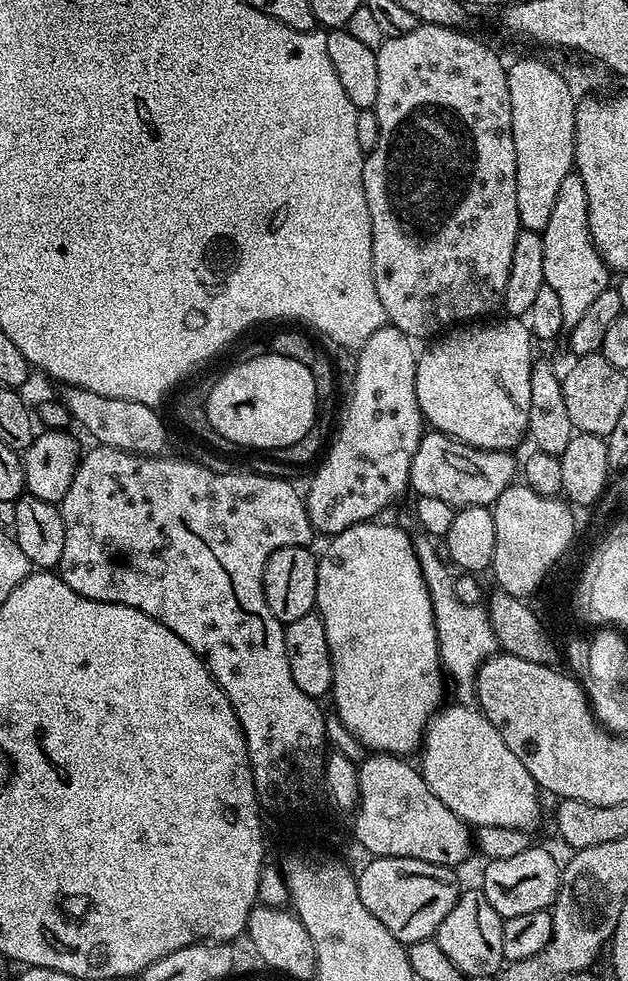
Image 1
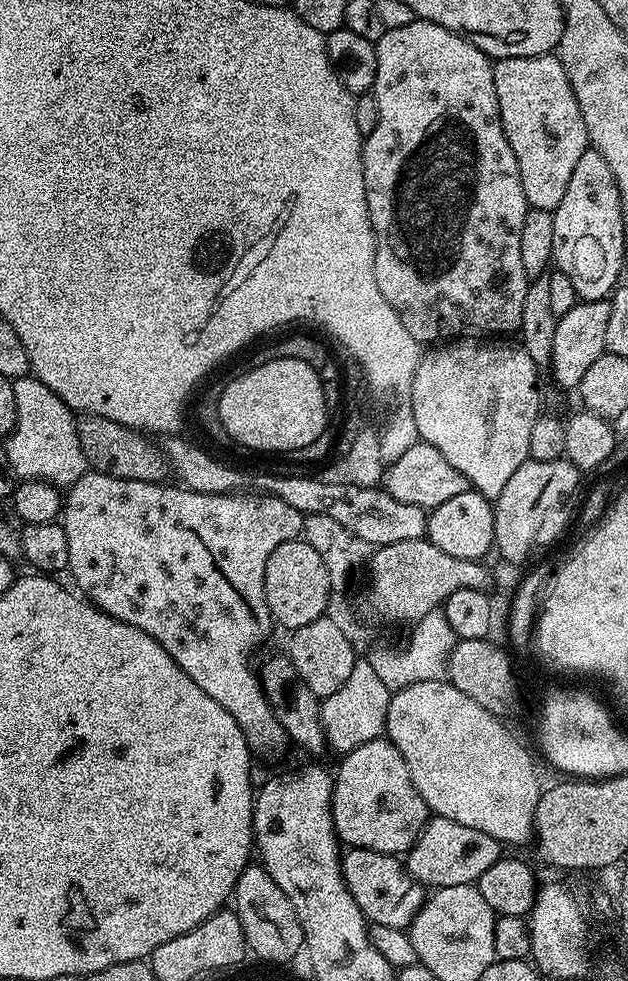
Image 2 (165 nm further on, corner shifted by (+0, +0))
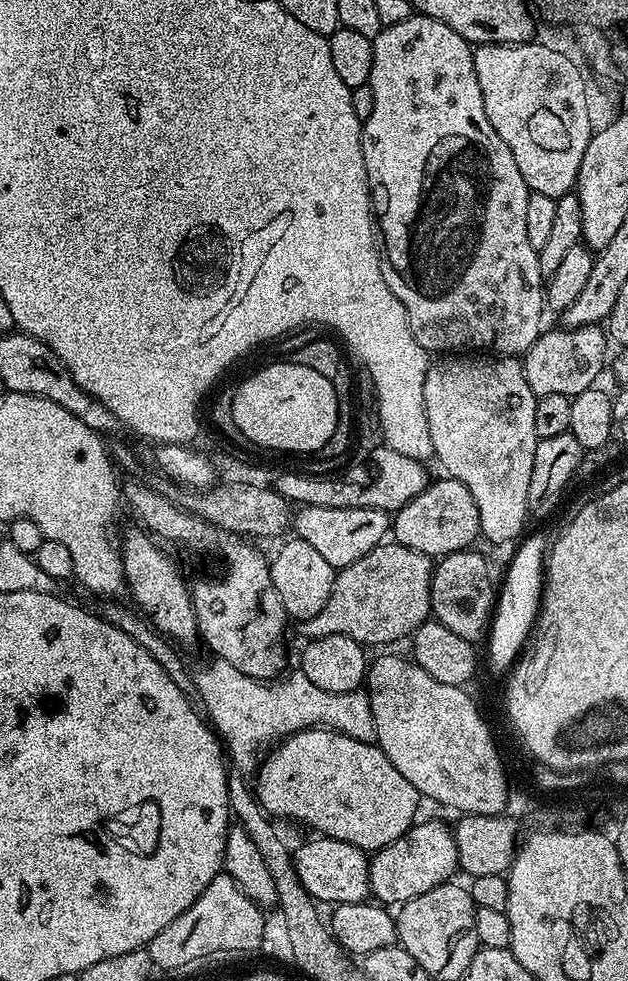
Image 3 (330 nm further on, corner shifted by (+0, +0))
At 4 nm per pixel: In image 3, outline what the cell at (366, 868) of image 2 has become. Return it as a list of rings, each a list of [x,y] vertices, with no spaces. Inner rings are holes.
[[[317,835],[316,840],[308,840],[300,849],[295,849],[294,859],[298,878],[302,886],[306,888],[313,899],[321,905],[335,906],[337,904],[349,904],[350,902],[365,902],[369,899],[372,887],[370,886],[370,863],[369,853],[361,850],[358,846],[350,846],[350,842],[338,842],[338,838]]]

